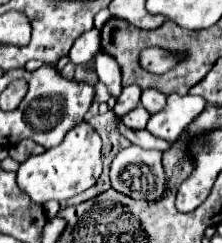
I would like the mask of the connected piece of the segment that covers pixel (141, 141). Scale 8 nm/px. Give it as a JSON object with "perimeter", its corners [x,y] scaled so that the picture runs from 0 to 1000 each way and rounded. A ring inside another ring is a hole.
{"perimeter":[[[550,506],[532,514],[532,531],[550,539],[550,556],[586,580],[586,588],[604,588],[604,597],[622,597],[622,605],[640,605],[640,613],[703,613],[703,621],[757,621],[766,605],[775,605],[775,588],[748,588],[739,572],[712,572],[712,564],[694,564],[694,556],[676,556],[676,539],[595,539],[595,531],[577,531],[577,523],[559,523]]]}

